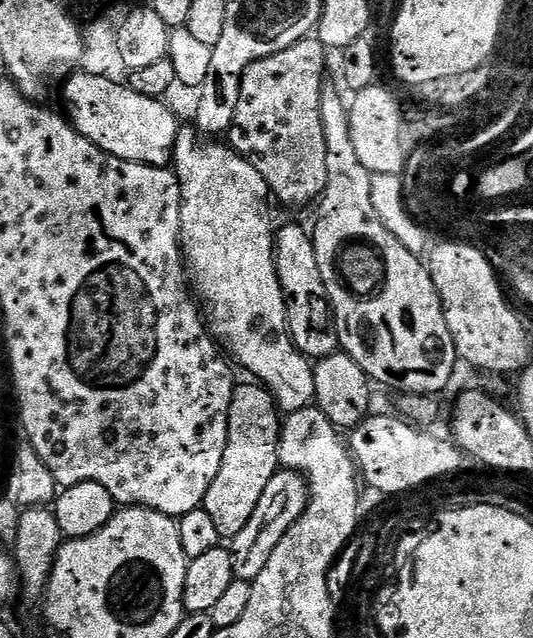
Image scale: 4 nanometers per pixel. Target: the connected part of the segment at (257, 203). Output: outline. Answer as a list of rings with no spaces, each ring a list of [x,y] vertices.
[[[188,128],[179,129],[174,144],[174,171],[180,180],[184,199],[180,215],[180,243],[185,261],[191,271],[192,268],[196,271],[195,287],[198,292],[200,287],[204,295],[202,308],[206,313],[208,330],[221,349],[252,375],[249,377],[255,378],[272,393],[281,413],[297,412],[309,407],[316,399],[314,368],[308,357],[294,347],[288,334],[288,311],[276,273],[274,227],[268,221],[268,187],[262,174],[240,157],[235,148],[224,142],[208,142],[205,148],[196,148],[197,133]]]

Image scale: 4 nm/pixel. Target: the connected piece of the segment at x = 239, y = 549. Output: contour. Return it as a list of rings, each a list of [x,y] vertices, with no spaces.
[[[281,470],[274,474],[274,478],[270,478],[266,490],[262,490],[262,498],[254,514],[250,514],[250,522],[246,522],[246,530],[241,530],[230,540],[234,574],[237,580],[251,582],[258,578],[258,574],[262,574],[266,562],[270,562],[270,554],[274,554],[278,542],[286,538],[286,530],[290,530],[290,526],[294,526],[294,522],[298,522],[298,518],[304,516],[308,498],[308,482],[300,473]]]

